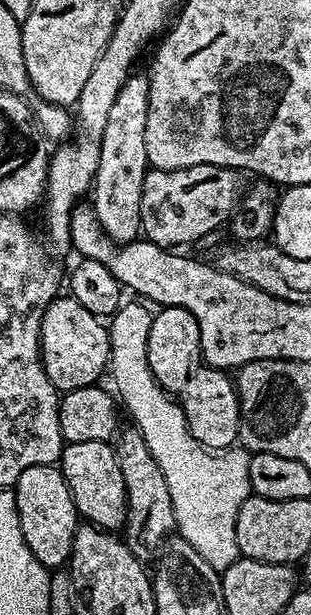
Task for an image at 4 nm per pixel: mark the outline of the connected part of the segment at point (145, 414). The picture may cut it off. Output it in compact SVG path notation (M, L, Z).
M122 302L108 320L107 375L113 378L112 390L120 406L129 410L132 426L143 433L143 441L147 441L151 457L159 461L159 469L163 469L163 477L167 477L167 489L171 489L171 505L175 509L176 530L180 538L187 540L191 549L195 549L207 565L220 573L239 557L235 525L243 501L251 494L250 452L226 449L214 453L191 437L181 404L154 381L147 365L147 337L154 312L144 302L133 302L137 303Z

